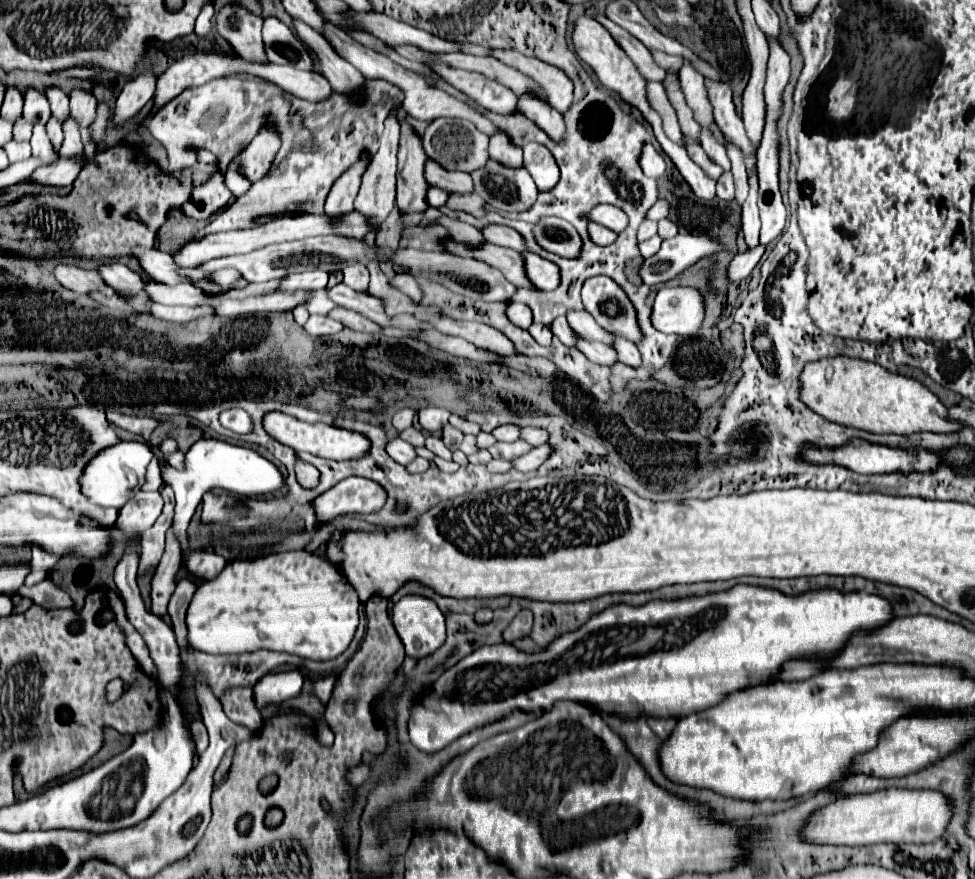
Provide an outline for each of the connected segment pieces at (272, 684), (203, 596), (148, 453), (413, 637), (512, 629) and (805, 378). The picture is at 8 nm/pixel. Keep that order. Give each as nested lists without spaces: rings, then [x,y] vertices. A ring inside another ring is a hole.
[[[298,669],[279,674],[265,674],[263,680],[259,680],[253,686],[253,698],[257,710],[263,710],[269,704],[281,704],[285,700],[291,700],[293,696],[299,696],[303,688],[303,674]]]
[[[305,550],[301,552],[283,552],[283,554],[271,554],[271,556],[257,556],[257,558],[247,558],[247,560],[235,560],[229,562],[223,570],[221,576],[217,576],[217,580],[207,580],[201,582],[191,606],[187,610],[187,628],[189,628],[189,642],[193,650],[201,650],[207,654],[241,654],[241,652],[255,652],[255,650],[271,650],[271,652],[287,652],[287,654],[295,654],[307,660],[331,660],[337,658],[339,654],[343,654],[351,640],[353,634],[357,630],[359,624],[359,598],[357,592],[353,590],[353,586],[347,582],[347,578],[343,574],[339,574],[339,570],[327,560],[321,560],[315,554],[309,554]]]
[[[121,442],[117,446],[105,448],[99,452],[97,458],[93,458],[83,476],[81,476],[81,488],[83,492],[101,506],[113,506],[117,510],[123,508],[125,502],[129,502],[137,490],[145,484],[145,474],[147,474],[147,464],[150,463],[153,452],[149,444],[141,442]]]
[[[401,598],[393,606],[393,624],[411,658],[429,656],[445,642],[445,616],[429,598]]]
[[[521,610],[521,612],[513,618],[513,622],[507,626],[507,630],[503,632],[503,638],[505,638],[505,642],[507,642],[507,640],[515,642],[515,640],[519,640],[519,638],[529,636],[529,634],[531,634],[531,628],[533,628],[533,614],[531,614],[531,610]]]
[[[849,356],[821,358],[805,364],[801,372],[801,402],[825,420],[875,434],[957,430],[957,424],[947,418],[947,408],[921,382],[887,372],[875,362]]]

